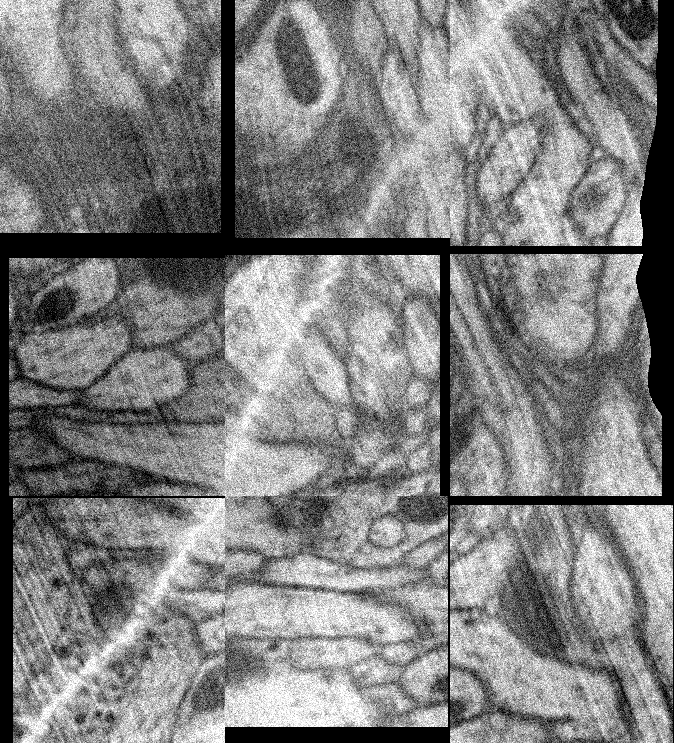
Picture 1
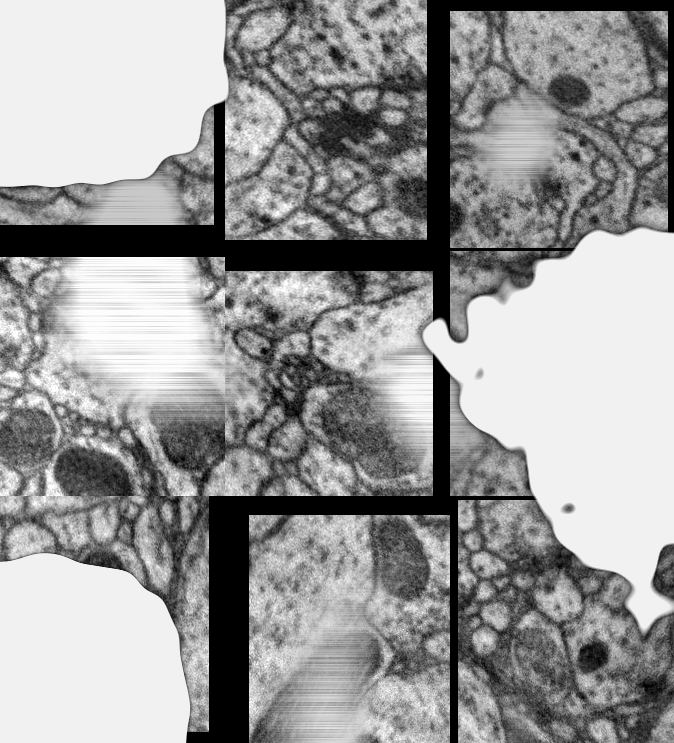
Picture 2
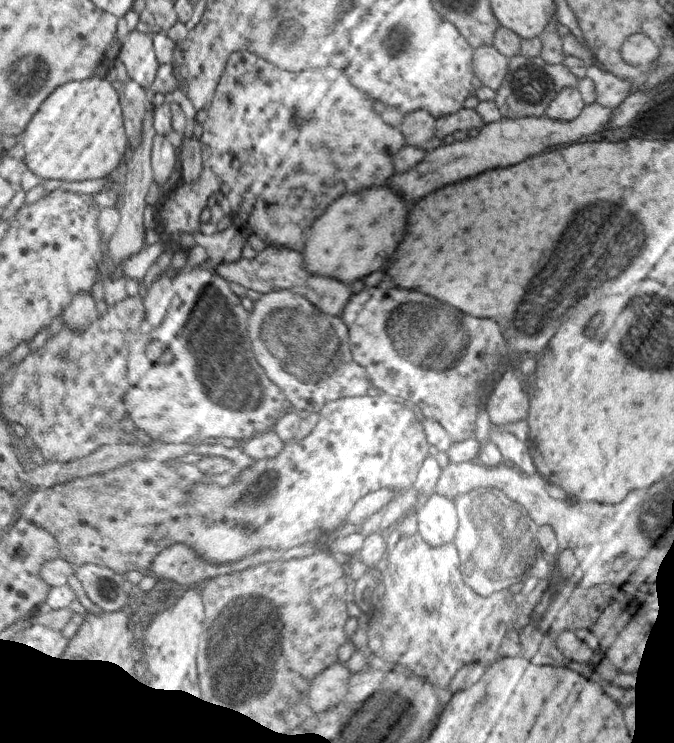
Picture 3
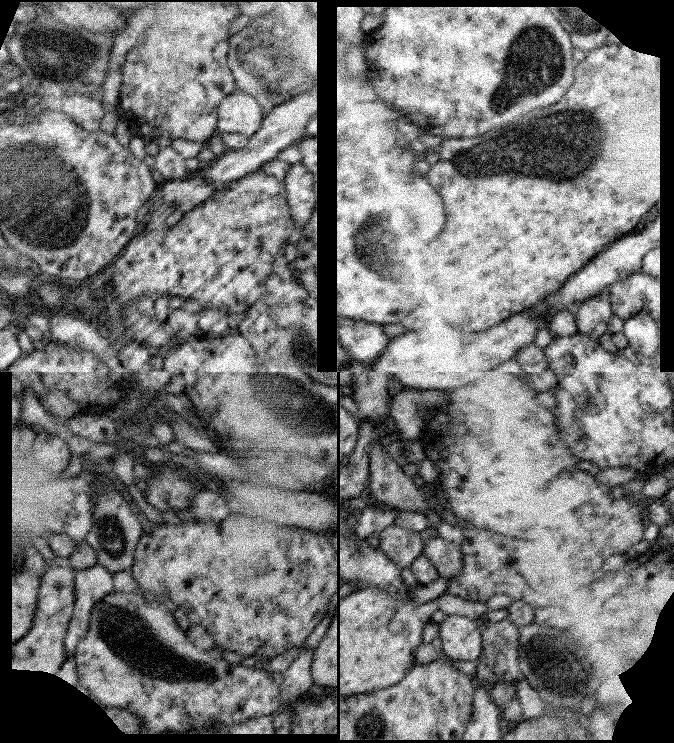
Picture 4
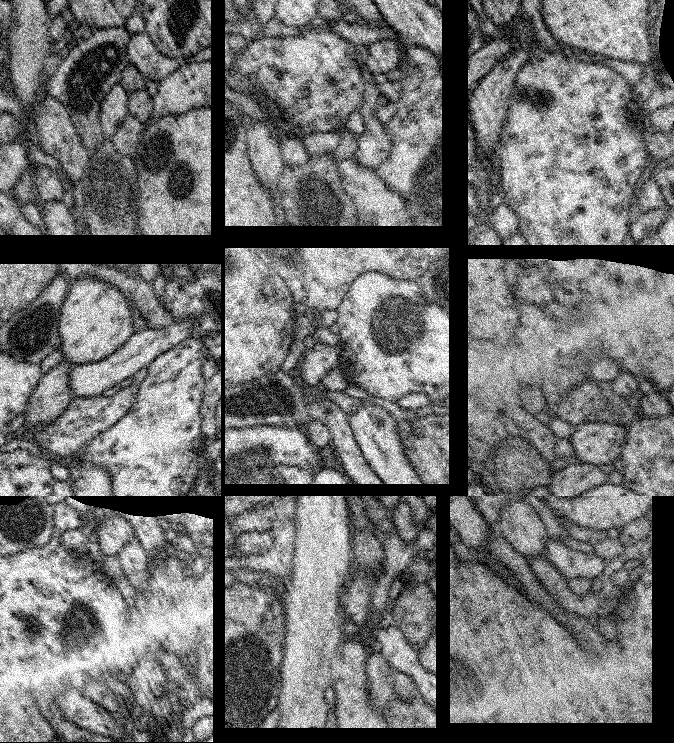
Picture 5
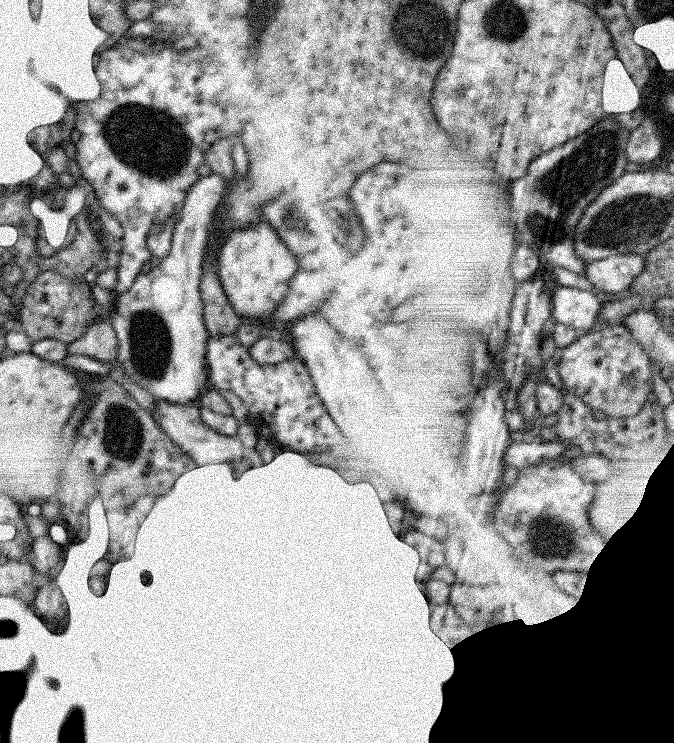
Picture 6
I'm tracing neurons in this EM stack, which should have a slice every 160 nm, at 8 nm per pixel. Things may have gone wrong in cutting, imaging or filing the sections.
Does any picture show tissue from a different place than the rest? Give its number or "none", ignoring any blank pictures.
1

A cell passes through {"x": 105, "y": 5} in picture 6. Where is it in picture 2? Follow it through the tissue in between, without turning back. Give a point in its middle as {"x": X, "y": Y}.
{"x": 72, "y": 532}

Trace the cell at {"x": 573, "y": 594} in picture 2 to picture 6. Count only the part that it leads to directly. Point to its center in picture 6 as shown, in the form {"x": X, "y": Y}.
{"x": 580, "y": 308}

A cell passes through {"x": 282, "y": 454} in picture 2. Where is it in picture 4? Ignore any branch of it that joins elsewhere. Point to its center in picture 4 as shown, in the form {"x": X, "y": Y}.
{"x": 364, "y": 339}

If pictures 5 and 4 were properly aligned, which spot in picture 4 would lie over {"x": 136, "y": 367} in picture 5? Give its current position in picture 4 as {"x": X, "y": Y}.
{"x": 353, "y": 396}

